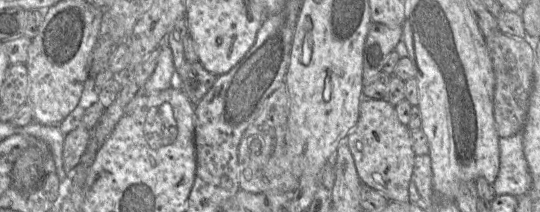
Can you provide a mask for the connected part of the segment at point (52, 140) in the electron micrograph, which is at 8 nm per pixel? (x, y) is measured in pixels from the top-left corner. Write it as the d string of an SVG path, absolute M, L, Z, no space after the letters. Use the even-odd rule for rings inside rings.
M32 121L25 126L17 126L17 134L28 134L44 140L49 146L54 160L56 174L63 186L68 186L68 175L63 167L64 137L56 125L43 125Z

